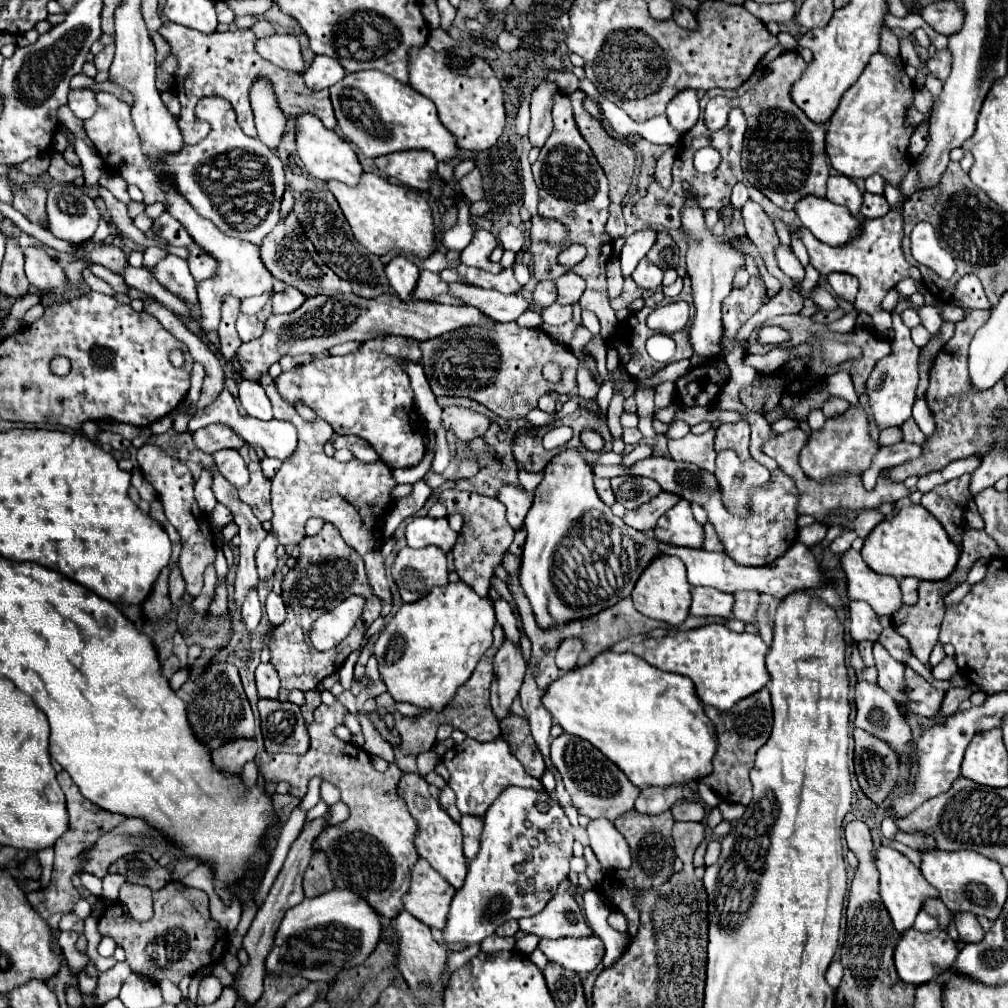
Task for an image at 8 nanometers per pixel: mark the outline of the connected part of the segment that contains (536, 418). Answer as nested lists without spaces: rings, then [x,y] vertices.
[[[534,409],[532,413],[528,413],[528,415],[526,415],[528,423],[530,423],[530,425],[534,425],[534,427],[540,427],[540,425],[548,423],[552,417],[554,417],[552,413],[546,413],[546,411],[542,411],[542,409]]]

